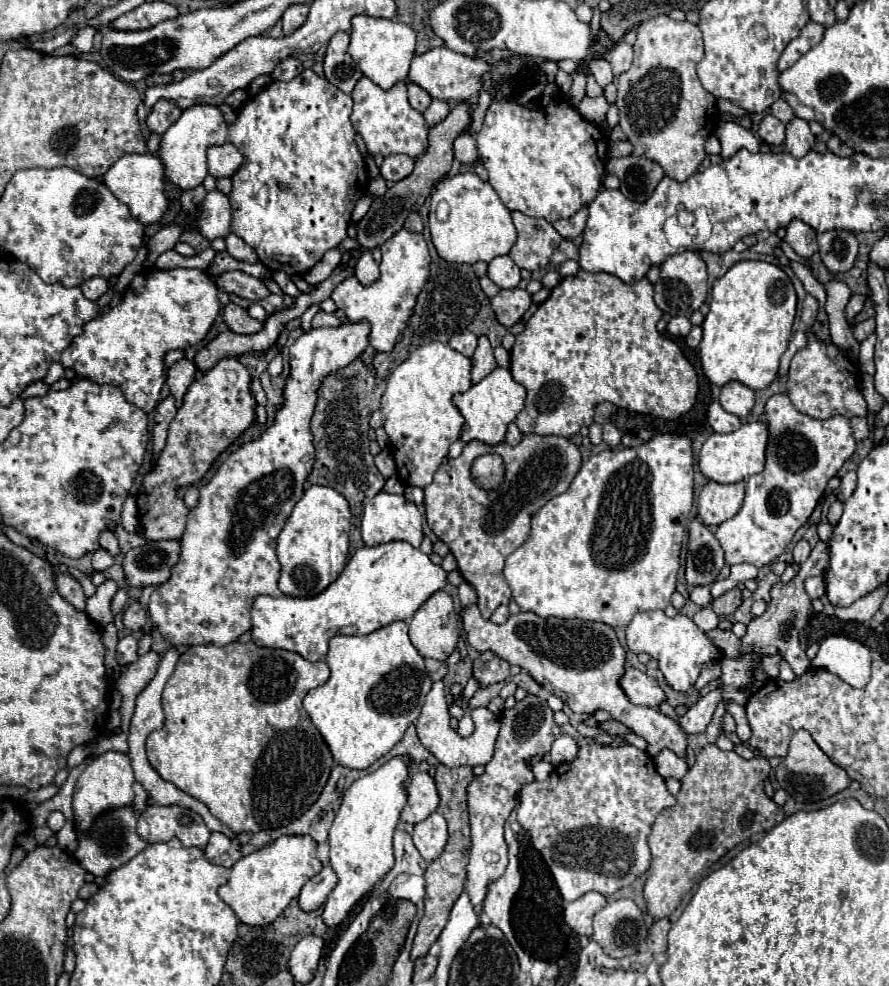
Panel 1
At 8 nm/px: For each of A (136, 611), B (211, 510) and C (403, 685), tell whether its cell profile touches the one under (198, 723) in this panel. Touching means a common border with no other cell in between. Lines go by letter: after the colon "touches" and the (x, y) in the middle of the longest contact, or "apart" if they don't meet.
A: apart
B: touches (210, 644)
C: touches (310, 718)

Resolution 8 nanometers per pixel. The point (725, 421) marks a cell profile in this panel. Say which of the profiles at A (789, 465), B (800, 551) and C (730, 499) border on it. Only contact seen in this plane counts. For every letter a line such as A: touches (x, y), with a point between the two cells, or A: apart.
A: apart
B: apart
C: apart

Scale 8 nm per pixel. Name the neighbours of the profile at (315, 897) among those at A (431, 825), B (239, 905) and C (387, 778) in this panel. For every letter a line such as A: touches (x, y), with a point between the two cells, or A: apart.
A: apart
B: touches (308, 880)
C: touches (334, 885)

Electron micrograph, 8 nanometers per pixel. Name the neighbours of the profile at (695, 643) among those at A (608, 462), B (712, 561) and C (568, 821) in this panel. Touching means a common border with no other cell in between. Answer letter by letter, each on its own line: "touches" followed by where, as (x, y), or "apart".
A: touches (643, 611)
B: apart
C: apart

